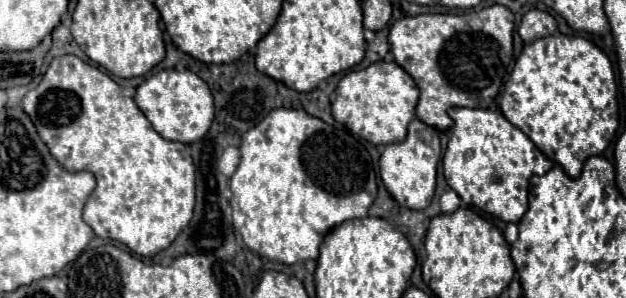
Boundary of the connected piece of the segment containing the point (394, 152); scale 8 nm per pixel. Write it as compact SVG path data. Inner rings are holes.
M419 119L409 123L409 133L405 141L387 145L379 159L379 175L389 191L389 195L407 209L425 209L431 203L433 191L435 191L435 175L437 175L437 163L441 159L441 145L439 145L439 133L421 123Z

